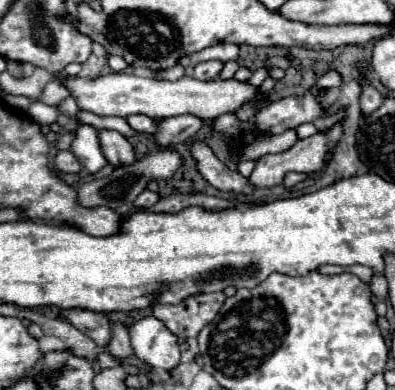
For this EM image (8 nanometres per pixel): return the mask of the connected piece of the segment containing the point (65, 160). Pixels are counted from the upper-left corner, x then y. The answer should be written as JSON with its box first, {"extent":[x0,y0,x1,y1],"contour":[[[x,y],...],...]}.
{"extent":[56,150,82,174],"contour":[[[64,150],[64,152],[56,154],[56,168],[60,172],[68,172],[68,174],[78,174],[82,170],[78,158],[70,150]]]}

